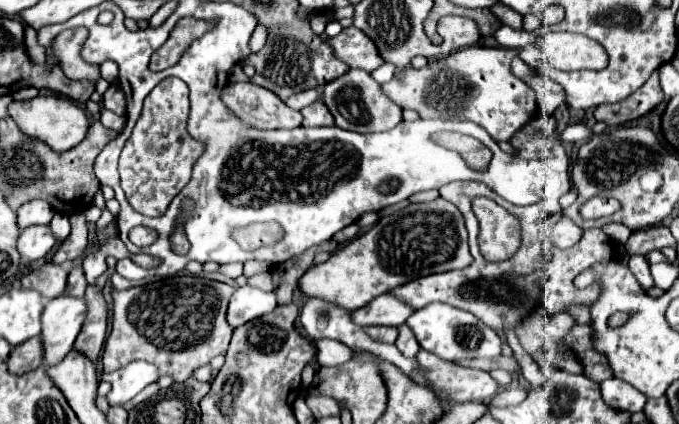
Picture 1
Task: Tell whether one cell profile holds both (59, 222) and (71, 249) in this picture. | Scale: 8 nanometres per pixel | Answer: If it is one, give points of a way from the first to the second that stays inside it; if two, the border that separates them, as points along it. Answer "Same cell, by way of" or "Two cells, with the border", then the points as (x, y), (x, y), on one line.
Two cells, with the border (57, 244), (64, 242), (69, 237), (71, 225), (68, 217)

